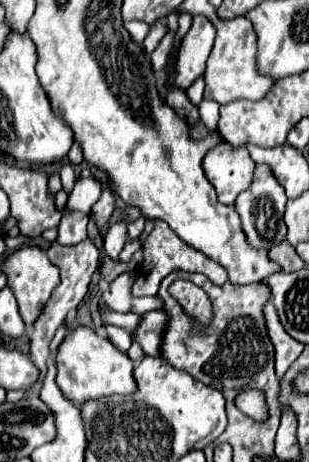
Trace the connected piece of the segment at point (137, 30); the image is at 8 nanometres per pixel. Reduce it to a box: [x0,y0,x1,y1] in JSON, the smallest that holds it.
[125,21,151,43]

